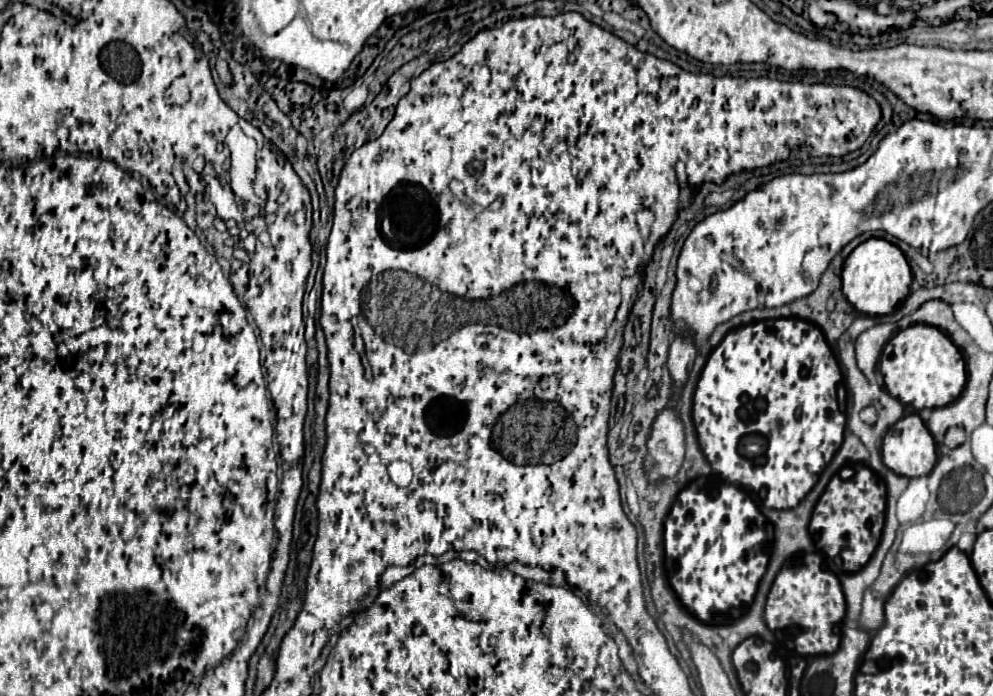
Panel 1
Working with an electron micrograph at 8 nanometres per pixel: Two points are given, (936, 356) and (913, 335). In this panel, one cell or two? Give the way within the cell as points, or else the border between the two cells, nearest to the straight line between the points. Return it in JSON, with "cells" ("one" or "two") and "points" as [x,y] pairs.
{"cells":"one","points":[[926,347]]}

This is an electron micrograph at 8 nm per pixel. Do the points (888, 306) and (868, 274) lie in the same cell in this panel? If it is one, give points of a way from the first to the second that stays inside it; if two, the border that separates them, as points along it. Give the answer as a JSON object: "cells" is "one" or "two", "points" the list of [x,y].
{"cells":"one","points":[[880,293],[878,276]]}

